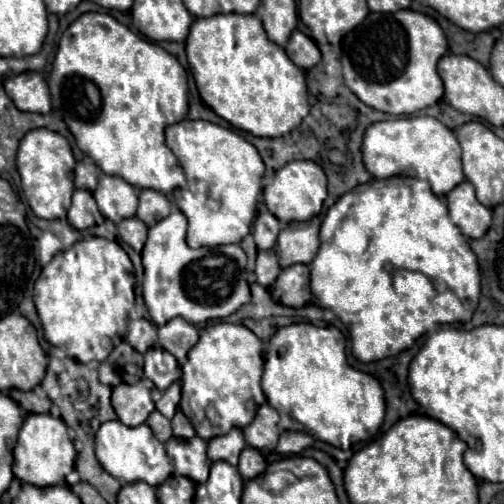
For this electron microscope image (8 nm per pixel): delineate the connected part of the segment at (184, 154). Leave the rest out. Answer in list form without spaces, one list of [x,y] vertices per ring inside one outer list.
[[[189,118],[169,124],[165,128],[165,142],[177,156],[187,178],[187,186],[177,188],[173,192],[177,208],[187,216],[189,222],[187,244],[191,248],[201,248],[201,246],[215,248],[221,244],[239,244],[251,232],[251,224],[257,212],[257,196],[261,194],[261,178],[265,172],[265,164],[257,148],[229,128],[221,128],[219,124],[207,120],[189,120]]]

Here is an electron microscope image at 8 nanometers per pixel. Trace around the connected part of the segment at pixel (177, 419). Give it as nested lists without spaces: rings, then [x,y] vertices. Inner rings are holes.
[[[177,410],[173,416],[173,434],[177,438],[193,438],[195,436],[195,428],[191,426],[191,422],[187,420],[187,416],[181,410]]]

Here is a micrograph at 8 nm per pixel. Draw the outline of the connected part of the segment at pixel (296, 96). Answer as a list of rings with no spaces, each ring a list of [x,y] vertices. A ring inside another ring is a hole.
[[[255,14],[195,18],[187,36],[187,60],[203,102],[239,130],[275,138],[291,132],[309,114],[305,72],[265,36]]]

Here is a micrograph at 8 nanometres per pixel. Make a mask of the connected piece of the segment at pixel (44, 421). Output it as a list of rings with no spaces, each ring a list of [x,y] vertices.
[[[27,414],[13,448],[13,456],[13,474],[21,482],[33,486],[55,486],[65,484],[65,478],[73,472],[77,450],[69,436],[69,428],[61,418],[53,418],[51,414]]]

